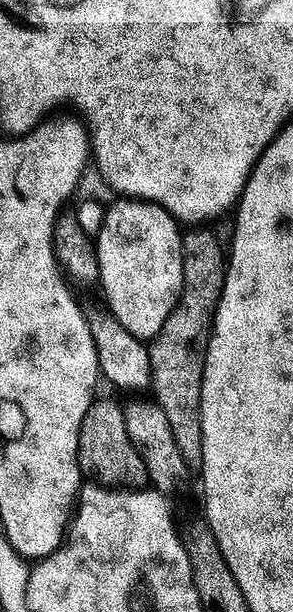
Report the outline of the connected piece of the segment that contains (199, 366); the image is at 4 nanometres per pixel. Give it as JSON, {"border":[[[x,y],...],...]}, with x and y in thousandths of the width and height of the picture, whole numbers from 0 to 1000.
{"border":[[[648,371],[621,382],[621,474],[601,502],[587,502],[573,521],[560,521],[560,534],[546,534],[546,541],[505,559],[522,654],[573,683],[573,698],[587,698],[601,730],[614,730],[614,743],[628,743],[652,763],[686,761],[696,743],[696,698],[683,678],[689,608],[778,425],[761,395],[758,400],[744,395],[724,376],[689,373],[703,371]]]}

